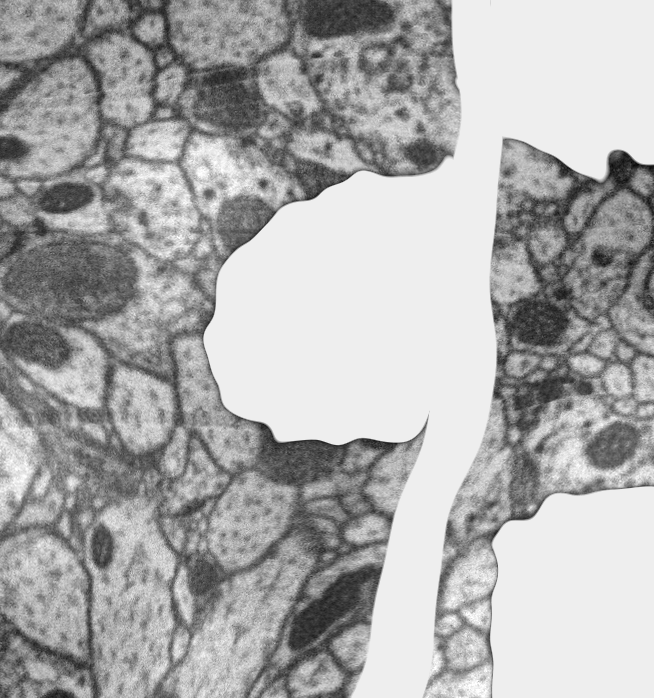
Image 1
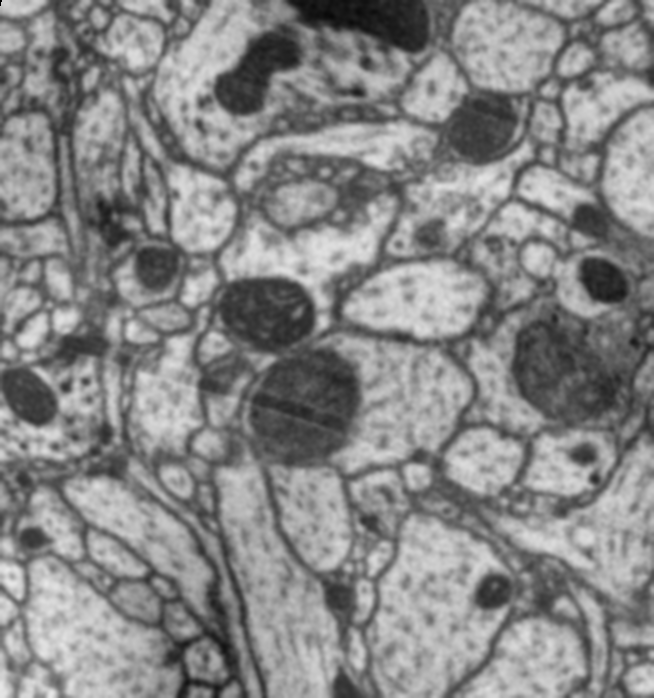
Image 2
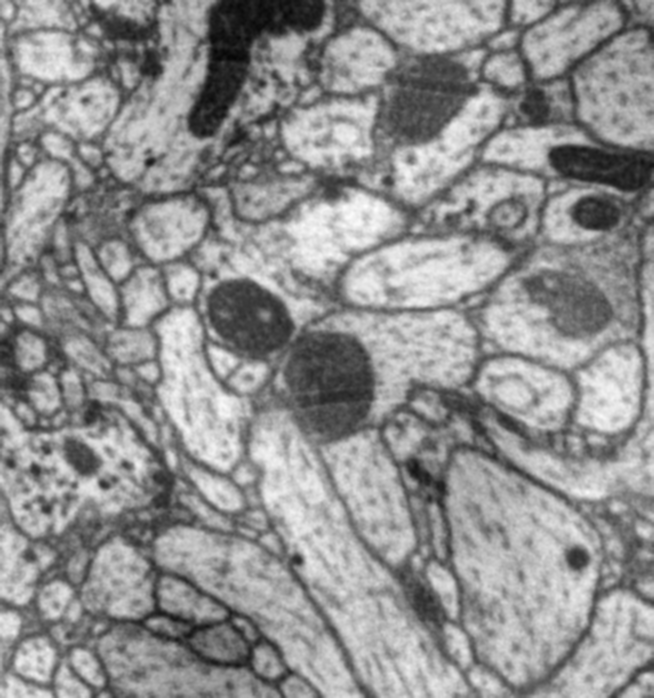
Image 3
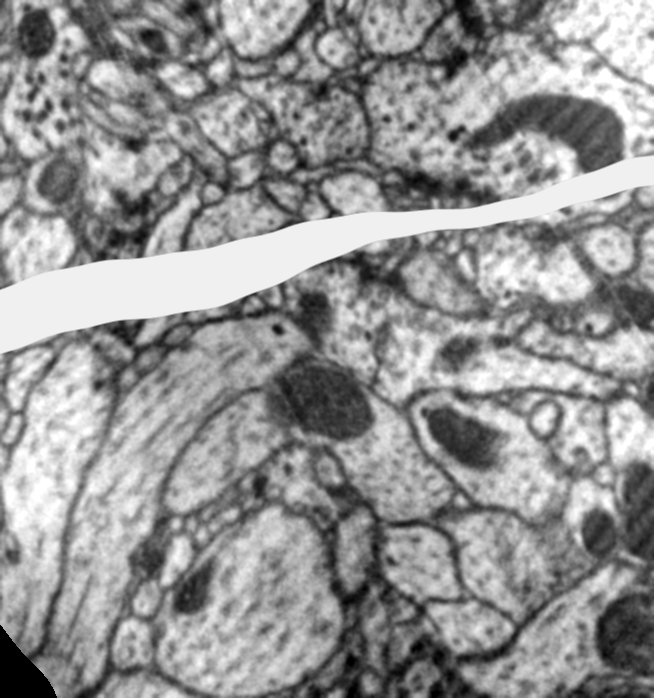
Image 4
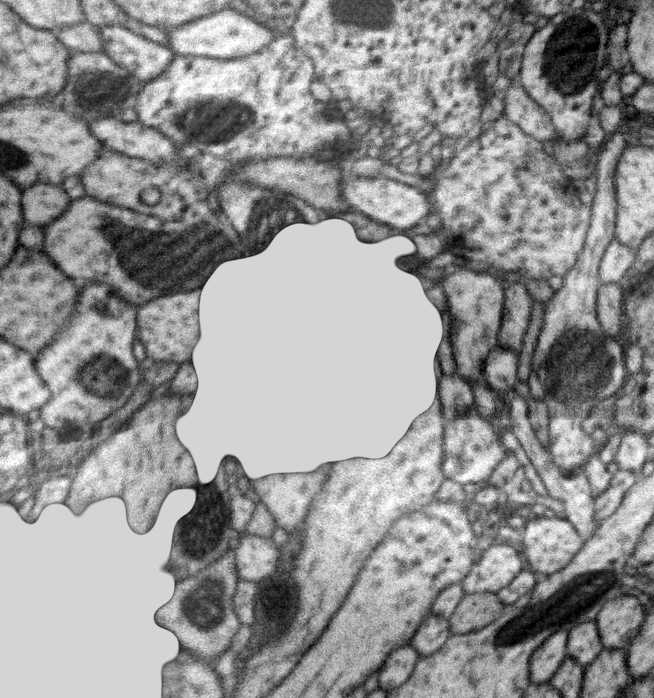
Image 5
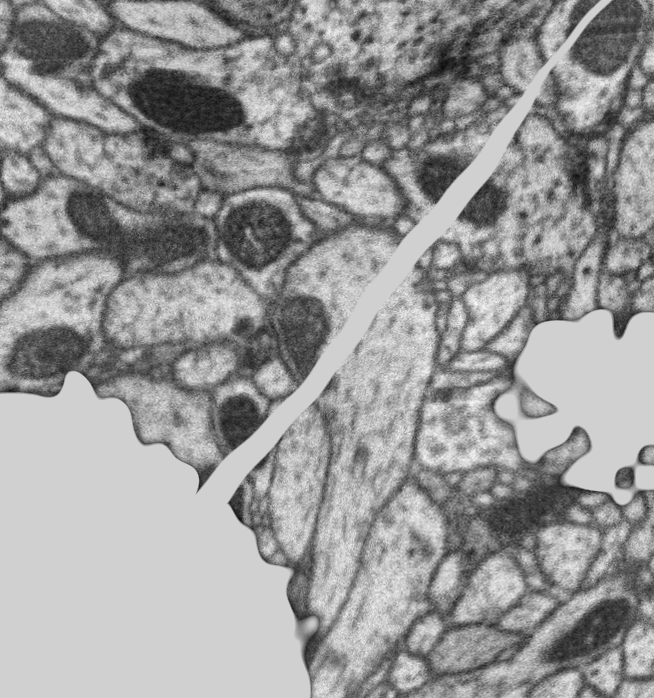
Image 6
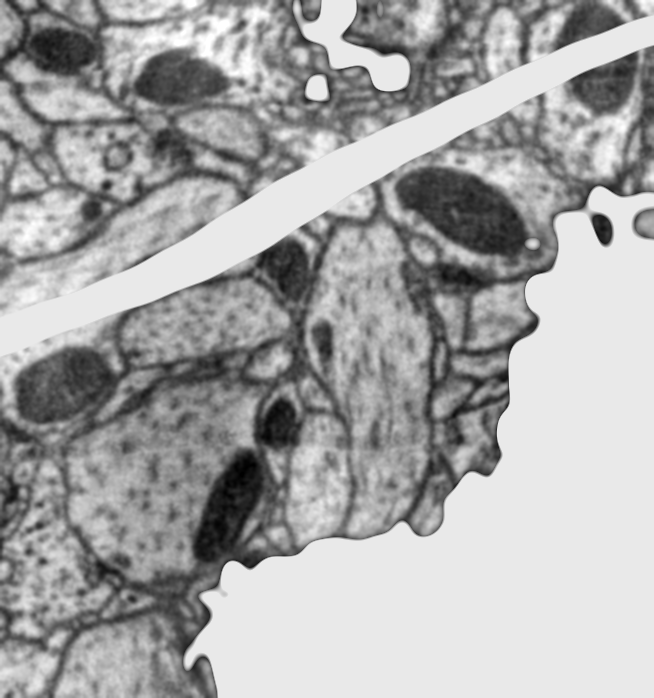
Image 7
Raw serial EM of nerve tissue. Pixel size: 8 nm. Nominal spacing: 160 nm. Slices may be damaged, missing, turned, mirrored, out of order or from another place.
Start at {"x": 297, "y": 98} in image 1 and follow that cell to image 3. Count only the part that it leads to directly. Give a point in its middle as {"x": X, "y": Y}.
{"x": 355, "y": 63}

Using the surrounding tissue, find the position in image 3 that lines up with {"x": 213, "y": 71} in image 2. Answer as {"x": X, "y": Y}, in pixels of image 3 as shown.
{"x": 173, "y": 119}

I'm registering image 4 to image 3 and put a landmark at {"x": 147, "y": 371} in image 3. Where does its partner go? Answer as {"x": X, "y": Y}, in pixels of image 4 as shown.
{"x": 211, "y": 195}

